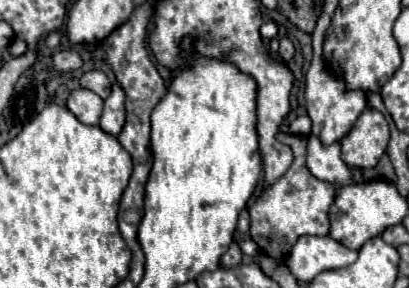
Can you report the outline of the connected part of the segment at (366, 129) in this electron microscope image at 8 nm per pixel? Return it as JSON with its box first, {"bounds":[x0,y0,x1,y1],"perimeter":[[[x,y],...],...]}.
{"bounds":[340,108,390,168],"perimeter":[[[366,108],[350,132],[340,140],[342,160],[348,166],[374,168],[378,164],[378,158],[384,154],[388,140],[390,130],[386,118],[378,110]]]}

